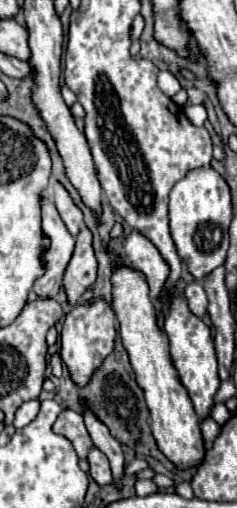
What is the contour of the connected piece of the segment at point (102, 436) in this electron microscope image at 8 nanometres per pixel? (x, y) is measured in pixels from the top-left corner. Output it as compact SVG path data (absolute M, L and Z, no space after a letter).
M92 411L84 413L84 421L86 421L86 429L94 441L94 445L108 457L110 467L112 467L112 475L114 475L114 485L118 489L122 489L122 475L124 475L124 453L120 443L110 435L110 431L106 429L104 423L100 423L96 419L96 415Z

